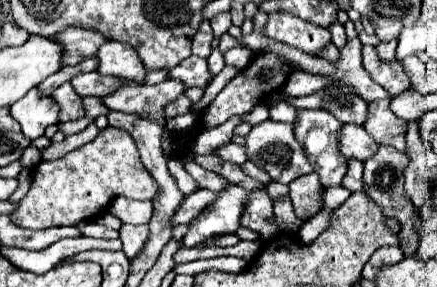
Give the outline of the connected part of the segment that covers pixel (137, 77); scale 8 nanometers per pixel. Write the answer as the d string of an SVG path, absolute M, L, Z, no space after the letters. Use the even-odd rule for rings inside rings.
M120 41L104 43L98 51L98 59L100 59L98 71L104 75L112 75L136 83L144 83L146 79L146 69L138 53L126 43Z

